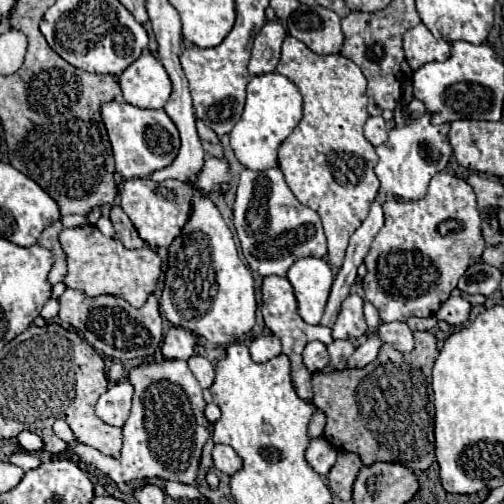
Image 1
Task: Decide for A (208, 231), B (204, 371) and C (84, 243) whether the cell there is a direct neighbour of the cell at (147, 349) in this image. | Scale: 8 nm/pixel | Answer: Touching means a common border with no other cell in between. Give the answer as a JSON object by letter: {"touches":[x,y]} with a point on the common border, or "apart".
{"A":{"touches":[160,308]},"B":"apart","C":{"touches":[112,294]}}

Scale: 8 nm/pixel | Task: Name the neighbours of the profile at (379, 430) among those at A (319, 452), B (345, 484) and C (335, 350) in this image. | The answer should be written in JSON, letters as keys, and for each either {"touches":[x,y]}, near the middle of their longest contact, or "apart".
{"A":{"touches":[330,443]},"B":{"touches":[354,453]},"C":{"touches":[340,370]}}

